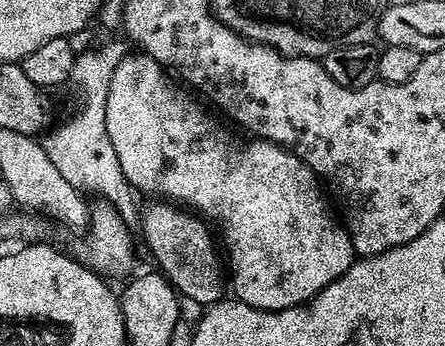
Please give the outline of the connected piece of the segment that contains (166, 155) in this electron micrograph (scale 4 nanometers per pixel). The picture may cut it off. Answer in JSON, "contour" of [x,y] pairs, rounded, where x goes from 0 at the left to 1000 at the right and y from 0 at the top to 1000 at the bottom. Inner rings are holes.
{"contour":[[[317,153],[281,159],[270,176],[270,188],[261,188],[261,211],[252,211],[252,246],[243,246],[243,315],[234,315],[234,350],[243,358],[243,399],[252,408],[252,431],[261,431],[261,465],[270,465],[270,488],[279,488],[279,512],[303,555],[319,561],[321,552],[324,561],[337,564],[328,569],[353,569],[357,578],[407,592],[443,616],[456,636],[483,633],[490,642],[499,702],[508,711],[510,731],[517,734],[512,806],[521,821],[524,850],[542,876],[555,876],[575,893],[593,893],[596,899],[636,899],[649,887],[676,887],[679,879],[694,876],[730,829],[746,824],[746,812],[755,812],[773,792],[800,746],[784,673],[755,630],[746,598],[746,613],[742,613],[742,598],[733,590],[730,569],[724,566],[726,532],[701,486],[683,465],[674,465],[674,454],[665,454],[654,436],[643,436],[629,419],[602,410],[600,402],[578,396],[553,399],[555,405],[533,402],[521,382],[506,379],[452,303],[456,306],[416,249],[393,237],[373,197],[360,191],[342,162]]]}

